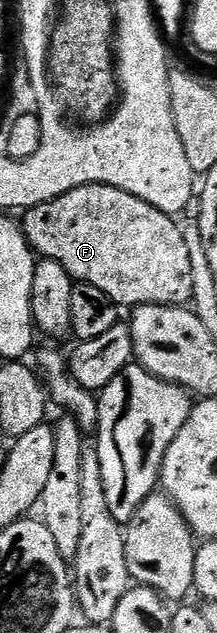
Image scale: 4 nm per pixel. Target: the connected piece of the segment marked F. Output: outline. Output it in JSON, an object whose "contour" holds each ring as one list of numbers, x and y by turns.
{"contour":[[84,184,78,188,67,190,67,194,63,194,59,198,51,198,51,202,43,202,34,208,24,209,22,216,25,217,20,217,20,226,25,232,27,242,38,257,59,262,63,266,63,270,67,270,67,274,76,283,99,286,99,290,103,290,103,294,107,294,107,298,111,298,122,309,132,310,138,308,141,304,185,306,193,299,194,282,191,279,191,256,187,249,184,229,180,226,180,223,177,224,174,221,176,219,172,215,143,202,143,198,139,198,135,194,127,194,127,190,106,184]]}

